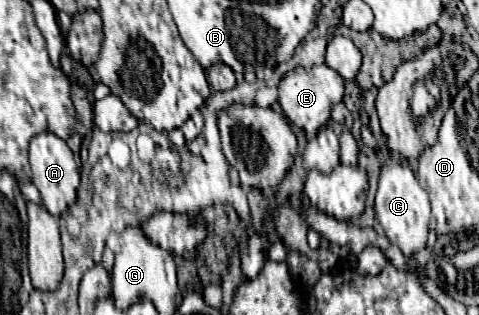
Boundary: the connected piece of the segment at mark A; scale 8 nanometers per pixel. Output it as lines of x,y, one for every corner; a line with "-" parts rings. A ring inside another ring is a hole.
43,131
31,139
29,163
31,163
31,171
33,171
31,181
39,189
43,205
47,207
47,211
53,217
61,217
69,209
69,205
75,203
77,187
80,186
80,173
75,165
75,159
73,159
73,151
61,137
57,137
55,133

